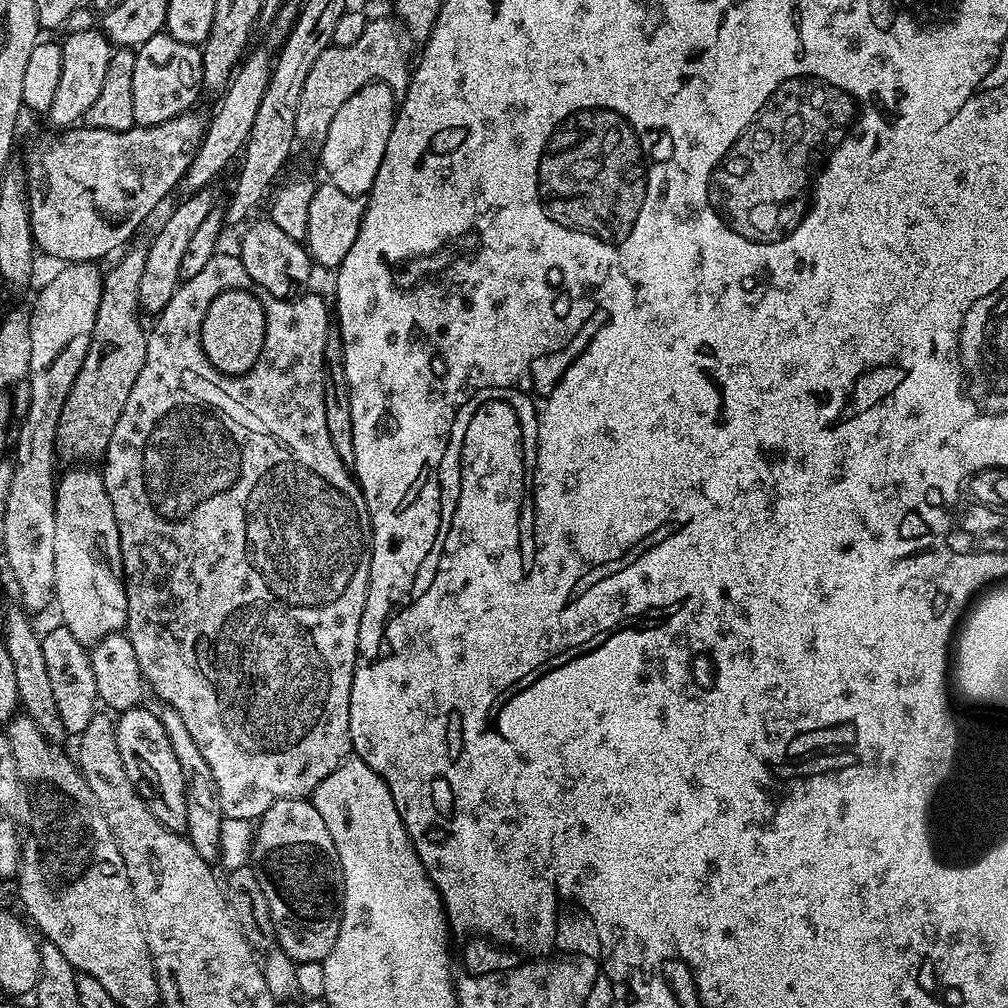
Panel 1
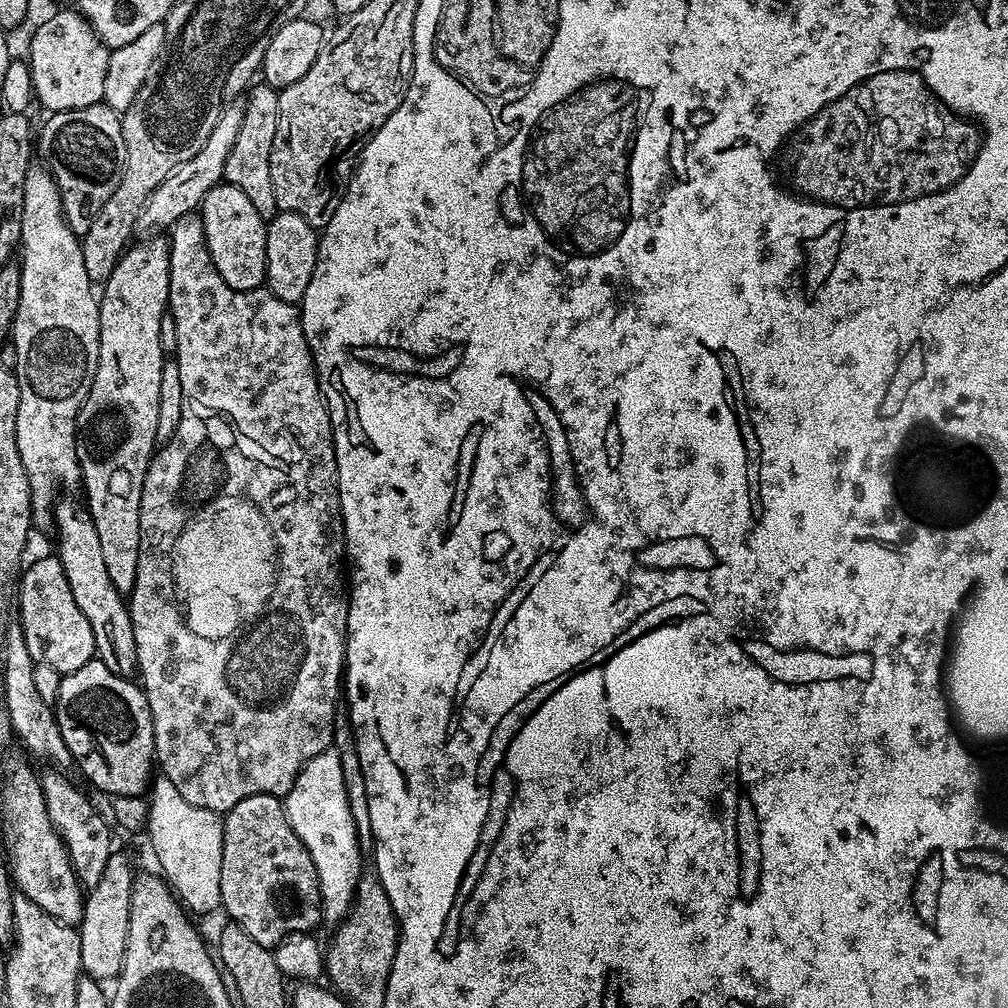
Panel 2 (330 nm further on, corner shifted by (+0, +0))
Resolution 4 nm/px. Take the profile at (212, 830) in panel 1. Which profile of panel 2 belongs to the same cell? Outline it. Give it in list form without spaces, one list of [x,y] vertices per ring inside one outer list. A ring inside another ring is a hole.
[[[61,499],[54,508],[54,533],[56,532],[55,555],[60,557],[62,570],[66,570],[66,582],[70,582],[70,590],[74,594],[74,602],[78,602],[78,610],[86,614],[90,622],[90,630],[94,630],[96,656],[110,671],[125,678],[137,675],[136,647],[134,646],[134,630],[132,619],[128,613],[125,597],[110,582],[110,574],[102,558],[102,545],[98,543],[98,530],[94,530],[94,522],[90,518],[87,507],[75,504],[72,500]]]

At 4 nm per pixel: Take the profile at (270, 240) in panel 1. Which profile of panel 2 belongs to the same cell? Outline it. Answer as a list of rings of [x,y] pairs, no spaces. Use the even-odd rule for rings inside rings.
[[[227,182],[216,184],[206,193],[198,211],[204,227],[204,244],[210,250],[210,258],[214,262],[222,282],[226,282],[226,286],[239,292],[255,292],[265,283],[264,275],[266,274],[268,225],[262,218],[262,214],[258,214],[258,210],[254,210],[254,206],[247,200],[246,194],[242,194],[242,190],[238,190],[238,186],[230,186]]]

